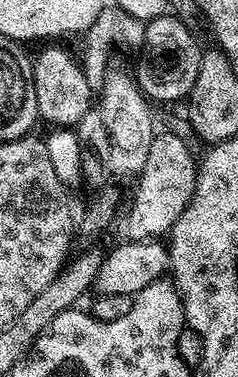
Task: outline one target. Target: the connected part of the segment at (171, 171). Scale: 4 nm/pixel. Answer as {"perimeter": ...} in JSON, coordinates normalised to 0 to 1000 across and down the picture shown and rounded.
{"perimeter":[[[660,355],[613,403],[609,440],[567,475],[571,517],[538,557],[538,621],[550,639],[685,634],[803,541],[824,496],[828,422],[777,369],[723,355]]]}

